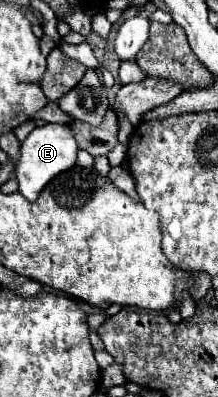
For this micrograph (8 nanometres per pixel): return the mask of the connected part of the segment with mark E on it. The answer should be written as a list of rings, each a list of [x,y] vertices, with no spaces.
[[[47,123],[43,127],[35,127],[31,135],[21,143],[21,159],[17,163],[17,179],[19,179],[19,193],[27,201],[35,201],[43,187],[59,173],[71,169],[77,161],[77,143],[71,135],[69,125],[53,125]]]

